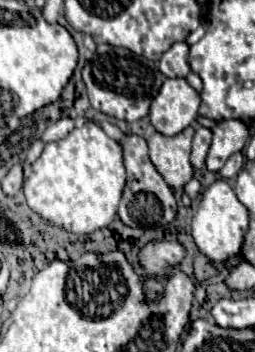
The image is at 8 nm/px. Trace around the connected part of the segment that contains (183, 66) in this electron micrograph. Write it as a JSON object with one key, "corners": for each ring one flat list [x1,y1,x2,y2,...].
{"corners":[[180,41,176,45,172,45,172,49,168,49,168,53,164,53,164,57,158,63,158,69,170,77,170,79,186,79,190,73,190,63,188,63,188,53,190,47,186,41]]}

